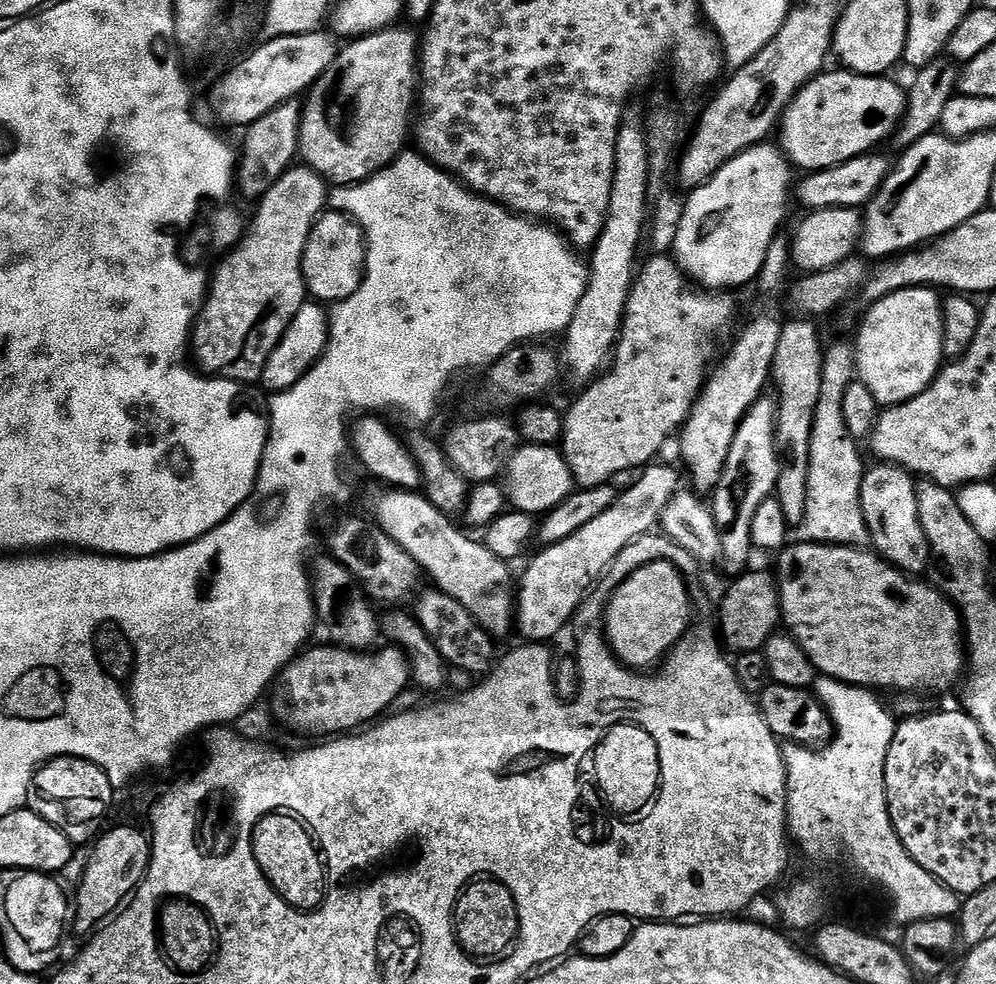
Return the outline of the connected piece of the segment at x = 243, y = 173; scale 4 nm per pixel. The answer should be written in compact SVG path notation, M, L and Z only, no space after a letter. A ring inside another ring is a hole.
M299 99L288 100L274 110L262 114L253 124L247 125L244 136L244 149L238 152L238 192L246 199L255 201L264 195L282 173L293 167L300 151L300 113L302 104Z

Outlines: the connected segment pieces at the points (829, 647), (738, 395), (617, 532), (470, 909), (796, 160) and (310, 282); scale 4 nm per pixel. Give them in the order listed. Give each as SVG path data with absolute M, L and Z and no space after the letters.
M793 543L779 553L780 565L774 568L774 579L780 593L780 615L783 627L787 629L792 639L810 658L810 662L815 666L817 673L830 676L834 680L840 680L843 684L855 684L869 690L893 688L893 693L896 694L944 692L947 688L954 687L956 683L958 683L957 685L961 683L962 673L966 668L966 644L962 639L962 621L955 604L943 592L937 590L931 583L925 582L923 584L920 581L923 579L913 578L909 573L893 568L883 556L875 551L863 548L846 548L842 544L803 543L796 545Z
M756 316L741 330L740 337L731 341L732 349L728 353L725 351L719 363L711 369L700 390L700 397L692 406L692 413L678 433L680 456L688 467L688 476L693 484L691 487L697 493L711 494L718 486L742 418L750 406L765 395L767 388L764 387L769 387L780 325L781 321L772 316Z
M645 467L639 473L640 480L634 481L625 492L623 489L606 514L598 514L598 518L582 526L578 534L570 534L570 538L562 542L541 547L541 552L529 562L524 577L518 580L518 611L514 616L518 632L520 628L525 641L548 642L567 624L569 627L576 607L607 572L613 558L630 542L639 536L649 535L659 525L662 510L668 499L676 495L681 484L674 469L656 467Z
M477 878L460 893L454 913L456 943L473 958L500 958L515 945L520 935L514 894L500 880Z
M825 70L812 81L805 84L800 92L786 106L784 115L778 125L778 147L788 158L789 165L797 169L804 168L805 173L819 172L822 168L833 168L847 160L859 156L867 156L884 139L891 137L900 127L900 120L904 117L906 107L906 92L899 88L894 81L884 76L859 76L857 72L839 70L831 72Z
M325 210L320 213L310 230L306 250L302 258L302 274L307 295L324 306L339 304L350 298L364 281L364 257L366 245L364 231L352 219L341 212Z

